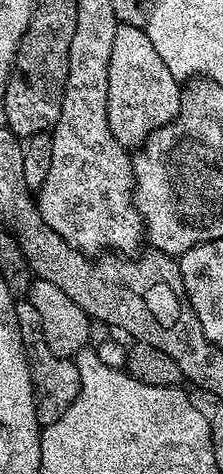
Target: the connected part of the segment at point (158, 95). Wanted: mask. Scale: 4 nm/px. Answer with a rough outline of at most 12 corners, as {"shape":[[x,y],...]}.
{"shape":[[118,26],[107,122],[127,150],[177,117],[182,85],[145,29]]}

